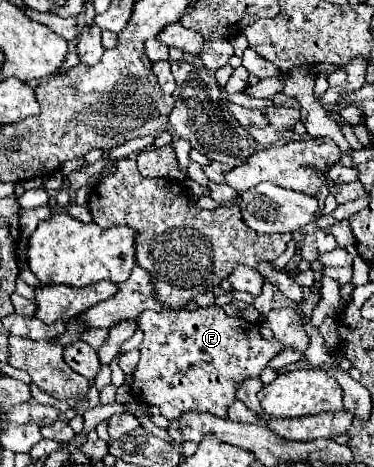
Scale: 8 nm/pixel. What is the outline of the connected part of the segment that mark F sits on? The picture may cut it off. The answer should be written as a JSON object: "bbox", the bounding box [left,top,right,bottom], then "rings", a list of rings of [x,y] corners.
{"bbox":[133,306,283,420],"rings":[[[209,306],[209,308],[195,308],[195,310],[145,310],[139,318],[139,328],[143,330],[143,342],[139,344],[141,360],[133,372],[133,384],[135,390],[133,396],[139,402],[153,404],[159,408],[159,412],[167,418],[173,420],[177,412],[209,412],[213,416],[225,418],[225,408],[233,404],[235,398],[235,388],[241,380],[253,376],[257,378],[263,368],[273,360],[281,350],[283,344],[279,340],[265,340],[259,334],[257,324],[245,322],[243,318],[229,318],[219,306]]]}

